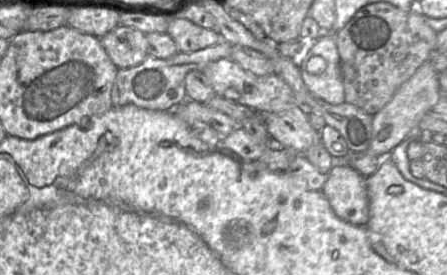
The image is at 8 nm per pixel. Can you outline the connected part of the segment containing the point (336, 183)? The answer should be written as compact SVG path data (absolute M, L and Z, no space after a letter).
M334 165L321 190L335 214L355 226L366 227L369 219L365 179L366 177L348 165Z

